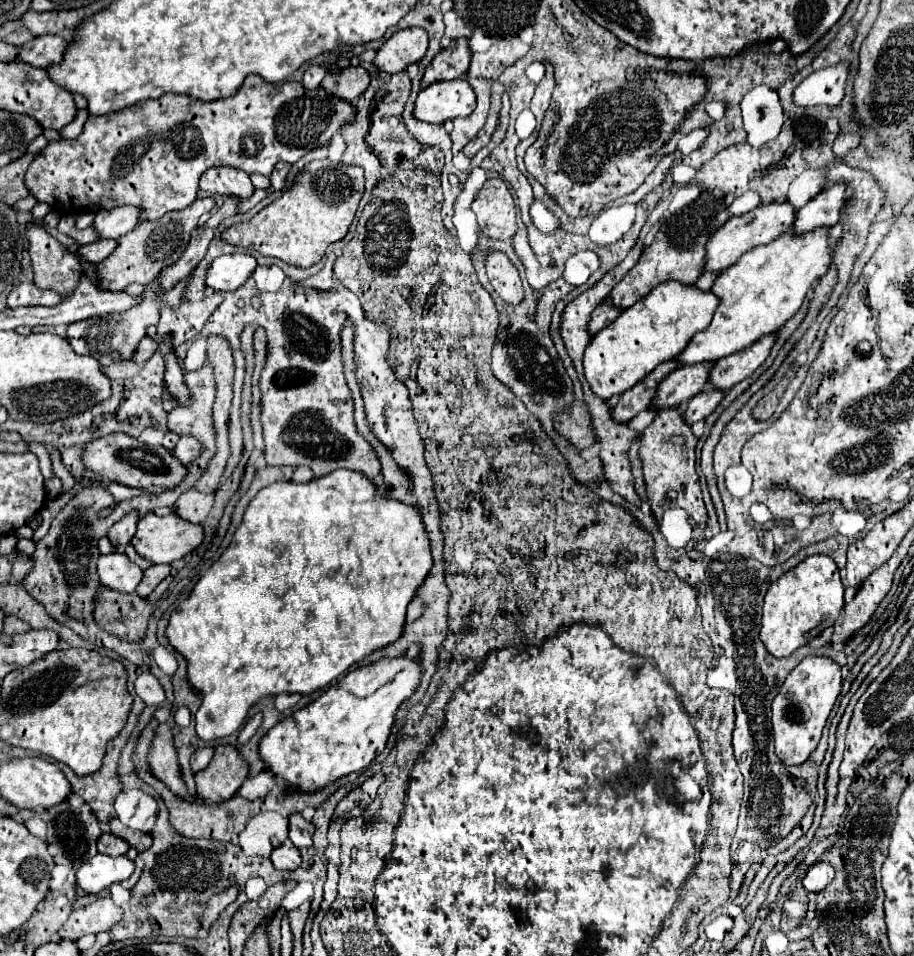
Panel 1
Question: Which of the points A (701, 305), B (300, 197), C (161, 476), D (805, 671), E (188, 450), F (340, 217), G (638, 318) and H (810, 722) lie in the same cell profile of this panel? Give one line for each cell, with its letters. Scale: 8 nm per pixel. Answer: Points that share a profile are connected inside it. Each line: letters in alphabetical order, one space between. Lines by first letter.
A G
B F
C
D H
E

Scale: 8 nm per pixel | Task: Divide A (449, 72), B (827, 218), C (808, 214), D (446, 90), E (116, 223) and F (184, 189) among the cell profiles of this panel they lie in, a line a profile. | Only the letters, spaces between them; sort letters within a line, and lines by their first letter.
A
B C
D
E
F

